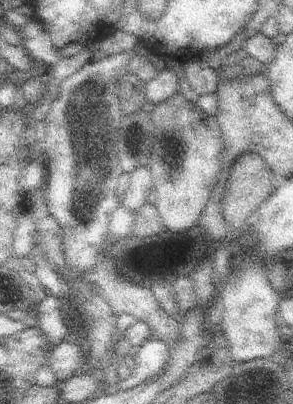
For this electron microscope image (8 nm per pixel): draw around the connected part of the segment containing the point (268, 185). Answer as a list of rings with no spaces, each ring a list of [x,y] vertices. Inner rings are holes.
[[[243,153],[235,161],[235,165],[229,173],[229,179],[227,179],[227,193],[223,197],[223,217],[233,229],[243,231],[249,215],[251,213],[255,215],[255,211],[273,195],[273,191],[275,191],[273,177],[277,177],[277,175],[267,165],[267,161],[263,157],[259,157],[257,153]]]

